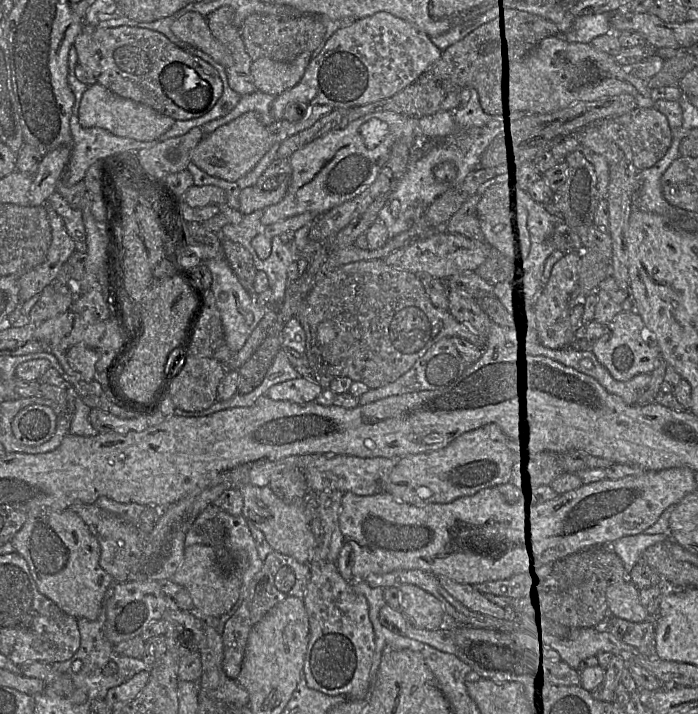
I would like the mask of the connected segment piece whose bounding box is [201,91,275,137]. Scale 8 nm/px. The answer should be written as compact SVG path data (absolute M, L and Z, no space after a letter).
M260 91L241 96L238 104L230 113L222 118L210 121L201 127L204 137L247 112L255 112L260 116L264 124L271 126L275 122L271 115L271 106L274 99L275 96Z

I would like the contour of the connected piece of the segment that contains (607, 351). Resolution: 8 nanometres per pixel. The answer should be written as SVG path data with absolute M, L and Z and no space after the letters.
M636 311L619 313L608 324L606 333L595 343L592 351L599 362L618 381L629 381L636 375L652 373L662 359L655 338Z

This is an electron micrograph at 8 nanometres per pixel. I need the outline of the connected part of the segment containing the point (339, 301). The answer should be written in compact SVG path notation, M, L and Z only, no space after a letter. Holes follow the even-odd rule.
M373 260L373 261L359 261L343 265L333 272L331 272L322 281L316 283L306 298L303 300L302 305L298 311L297 317L306 334L306 352L305 355L310 361L310 365L316 371L327 374L332 377L348 377L355 382L362 382L367 385L369 389L375 389L385 386L389 383L394 382L416 363L416 361L422 357L425 352L437 341L447 337L461 337L464 338L480 349L484 349L486 337L479 334L475 330L471 329L465 324L458 322L453 315L447 310L439 309L435 307L428 295L426 294L421 281L418 277L406 270L397 269L389 266L384 260ZM324 322L331 322L335 329L335 337L326 344L320 344L318 341L318 328Z

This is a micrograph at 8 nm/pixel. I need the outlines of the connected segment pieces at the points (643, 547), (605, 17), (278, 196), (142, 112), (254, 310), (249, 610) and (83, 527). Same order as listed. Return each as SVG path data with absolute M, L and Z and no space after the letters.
M648 529L642 533L626 536L611 544L612 550L622 559L627 573L642 561L645 551L658 543L670 538L670 533L650 534Z
M612 13L576 17L573 26L562 35L569 41L591 43L598 36L614 32L610 22Z
M277 177L275 187L269 191L261 191L255 185L241 190L239 194L239 211L249 215L255 211L263 211L265 208L279 203L288 190L289 178Z
M99 83L90 86L84 93L78 111L78 120L83 128L102 128L116 136L139 141L159 138L176 122L145 104L116 95Z
M225 258L210 259L204 263L212 276L211 292L220 312L225 342L232 354L236 354L243 348L253 330L264 318L267 313L266 309L256 305L256 294L244 289Z
M274 550L268 554L261 571L255 575L249 585L247 597L224 625L221 638L224 652L223 670L227 677L236 679L239 675L248 636L253 626L284 599L295 596L304 600L310 577L309 564L301 563L291 556Z
M35 509L11 540L16 553L27 562L38 591L63 612L79 619L96 620L113 577L99 564L101 548L89 527L69 509Z

